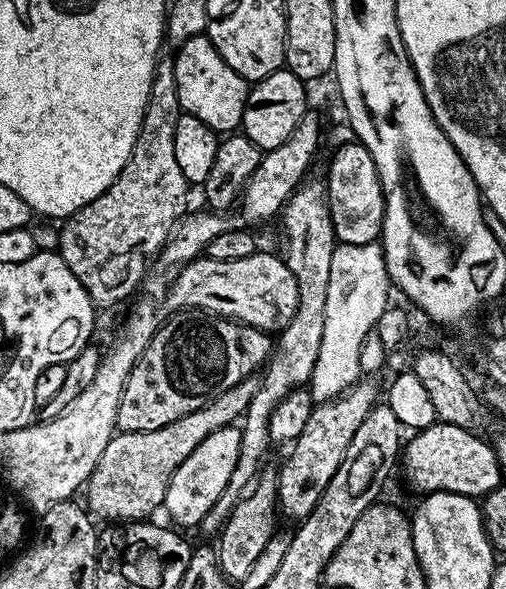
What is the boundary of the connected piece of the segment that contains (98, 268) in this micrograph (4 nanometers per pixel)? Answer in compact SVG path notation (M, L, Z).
M164 51L156 58L146 111L142 115L138 139L126 167L122 167L115 183L102 195L98 195L98 199L83 205L59 226L60 258L66 263L66 267L70 267L70 271L74 271L78 283L86 287L93 306L116 305L119 301L126 300L139 287L140 280L148 269L148 260L151 257L153 260L159 254L176 226L189 212L190 186L186 175L182 175L182 170L178 168L178 159L174 159L174 127L178 127L181 112L178 83L174 83L174 57L171 52Z

